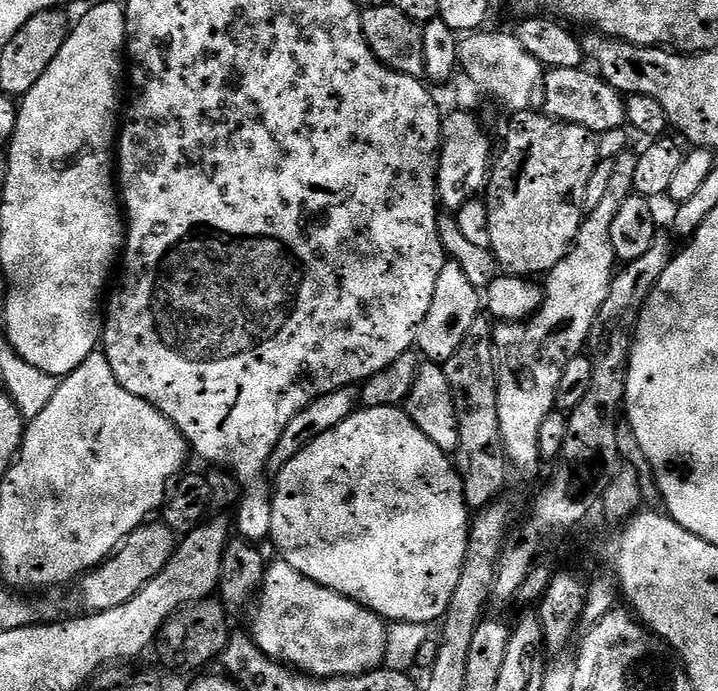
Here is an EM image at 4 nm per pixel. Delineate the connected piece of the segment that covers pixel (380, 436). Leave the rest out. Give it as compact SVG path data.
M361 407L353 412L346 422L334 426L334 430L326 430L314 442L304 445L284 468L279 469L280 481L274 484L272 494L272 535L271 543L276 543L279 559L285 560L298 574L306 574L314 582L356 601L364 608L375 612L381 620L392 624L427 624L443 621L446 610L450 606L450 598L454 598L454 590L458 590L458 578L462 578L462 566L468 549L468 529L470 527L470 509L464 501L464 481L449 453L443 452L414 422L407 411L394 408Z

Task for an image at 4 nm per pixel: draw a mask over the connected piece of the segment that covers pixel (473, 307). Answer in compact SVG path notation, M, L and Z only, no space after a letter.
M450 258L445 259L442 274L438 274L438 282L434 285L434 299L430 301L430 310L426 310L422 326L418 326L415 347L429 361L446 361L454 354L454 350L458 350L458 346L462 346L462 342L466 342L470 326L474 326L474 322L481 314L481 289L474 287L470 278L462 274L462 266L458 266L458 262Z

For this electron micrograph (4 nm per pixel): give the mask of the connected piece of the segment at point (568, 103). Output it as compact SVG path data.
M583 67L554 68L543 73L543 115L558 119L564 124L577 124L588 128L593 134L624 128L626 124L625 97L614 86L607 84L595 71L584 71Z

